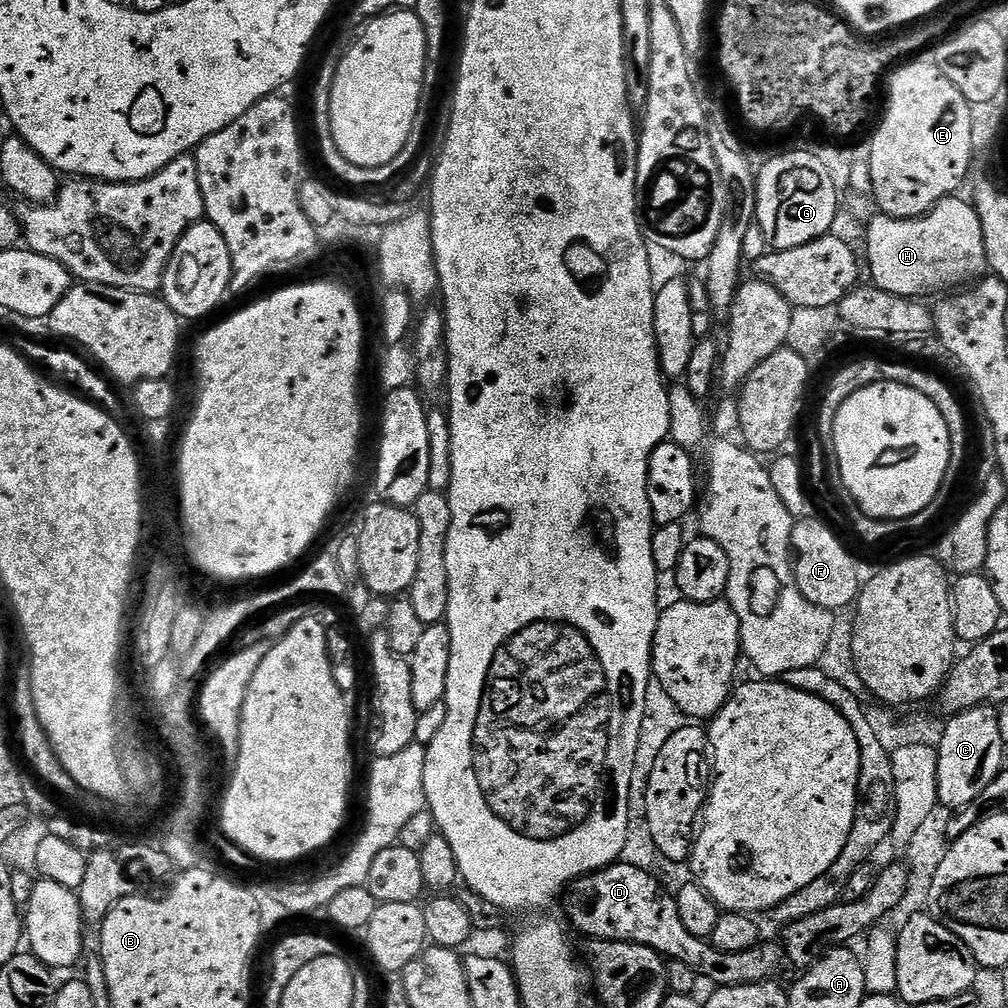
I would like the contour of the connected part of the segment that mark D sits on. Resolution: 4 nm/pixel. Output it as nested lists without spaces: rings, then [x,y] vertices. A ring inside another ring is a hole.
[[[617,862],[611,864],[609,868],[601,868],[598,872],[591,872],[589,876],[582,876],[578,880],[572,881],[563,893],[564,916],[563,919],[569,925],[573,924],[582,935],[588,936],[592,940],[617,940],[618,942],[630,942],[631,944],[641,944],[650,946],[654,951],[669,961],[677,960],[680,964],[685,964],[692,973],[701,981],[709,980],[712,986],[721,988],[733,988],[734,986],[746,986],[747,984],[763,984],[771,981],[772,976],[783,965],[786,960],[786,952],[779,943],[767,944],[761,942],[750,946],[750,950],[718,950],[705,937],[690,934],[686,930],[686,925],[682,923],[682,918],[678,914],[678,902],[675,895],[660,885],[660,880],[656,876],[651,876],[644,868],[639,868],[636,864],[624,864]]]

